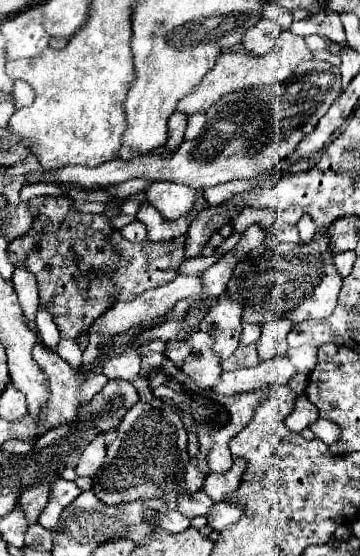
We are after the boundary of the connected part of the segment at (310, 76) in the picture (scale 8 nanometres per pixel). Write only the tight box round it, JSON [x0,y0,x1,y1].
[27,59,341,191]

